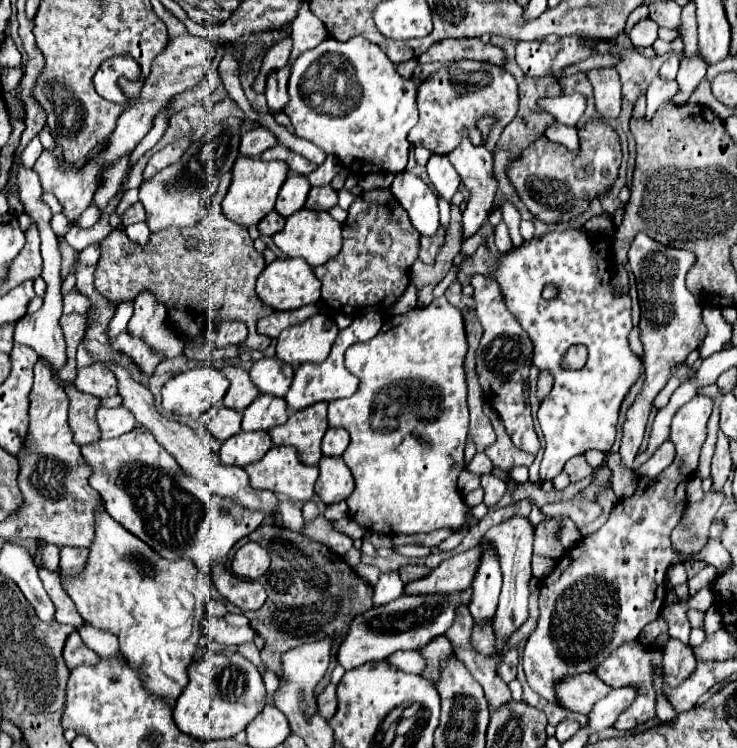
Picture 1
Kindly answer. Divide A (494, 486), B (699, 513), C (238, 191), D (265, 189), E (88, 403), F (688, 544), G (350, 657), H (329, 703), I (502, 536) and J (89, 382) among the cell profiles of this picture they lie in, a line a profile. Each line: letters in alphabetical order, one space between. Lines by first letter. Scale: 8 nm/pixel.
A
B F
C D
E
G
H
I
J

